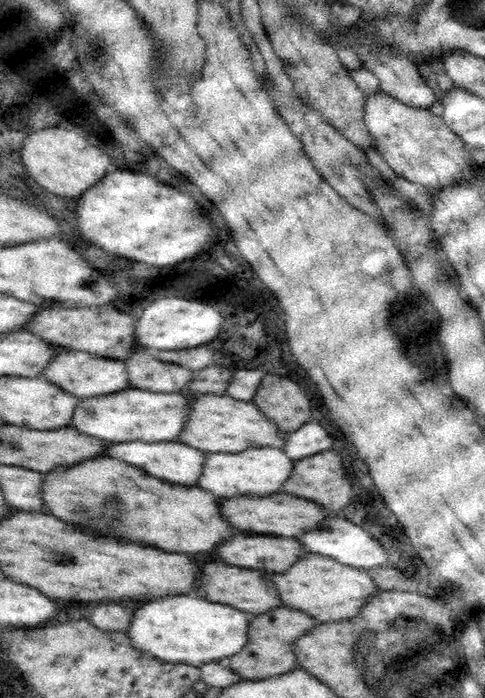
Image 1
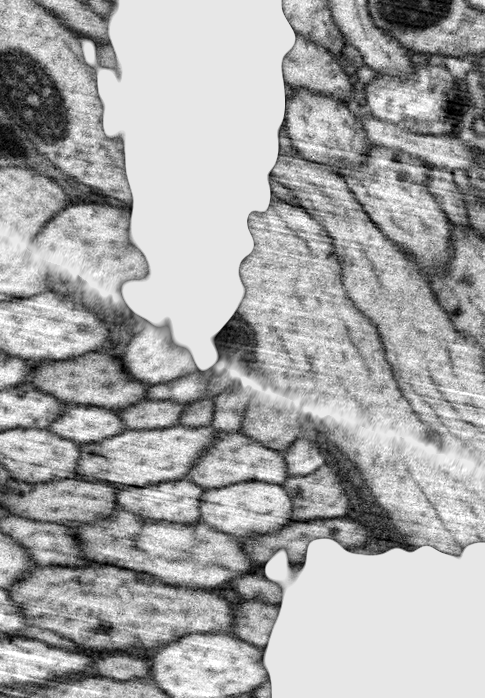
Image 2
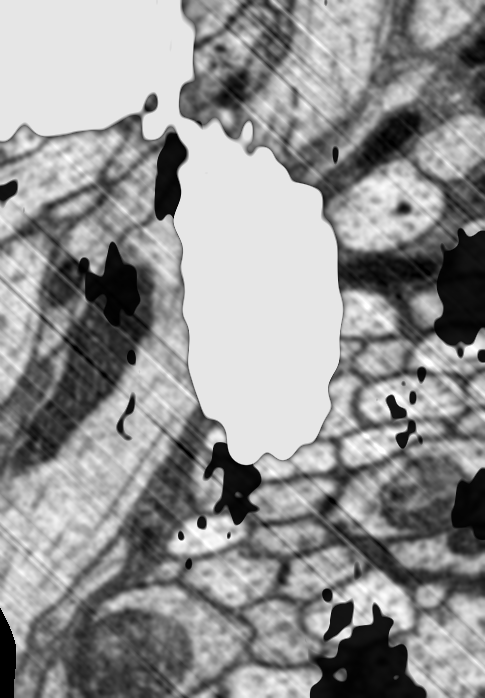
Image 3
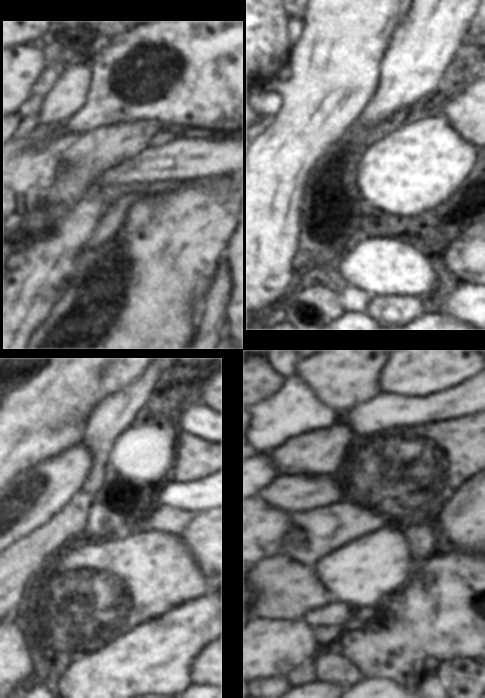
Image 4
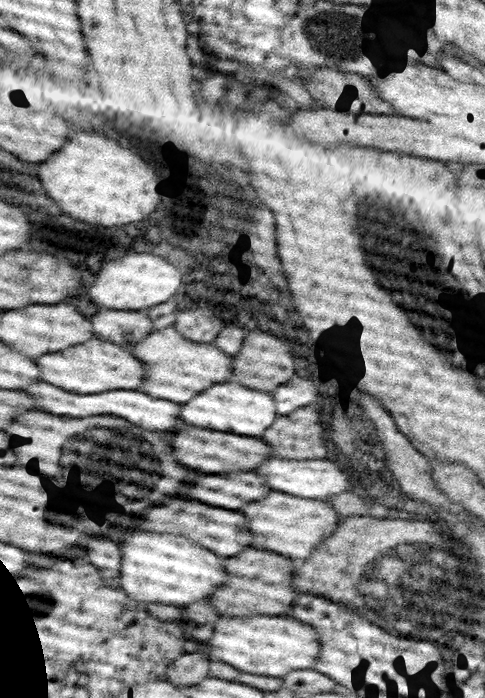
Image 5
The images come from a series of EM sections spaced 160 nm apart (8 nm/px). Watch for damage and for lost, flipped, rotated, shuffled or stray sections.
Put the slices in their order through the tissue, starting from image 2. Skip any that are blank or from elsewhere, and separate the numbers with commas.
2, 1, 3, 5, 4

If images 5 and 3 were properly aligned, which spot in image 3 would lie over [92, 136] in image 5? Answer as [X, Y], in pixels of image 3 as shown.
[399, 162]

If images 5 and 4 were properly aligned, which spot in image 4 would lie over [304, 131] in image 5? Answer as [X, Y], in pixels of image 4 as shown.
[182, 163]

